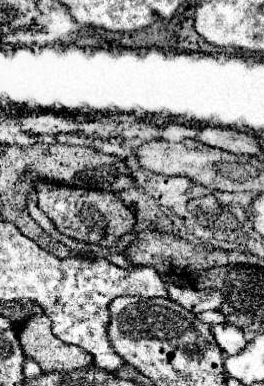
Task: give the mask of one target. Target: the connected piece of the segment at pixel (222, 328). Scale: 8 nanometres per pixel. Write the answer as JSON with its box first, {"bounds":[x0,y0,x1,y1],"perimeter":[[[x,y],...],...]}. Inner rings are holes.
{"bounds":[212,324,246,354],"perimeter":[[[218,324],[212,328],[214,338],[218,342],[218,346],[224,350],[224,354],[238,354],[244,350],[246,346],[246,338],[242,334],[242,330],[236,330],[236,326],[228,326],[226,324]]]}

